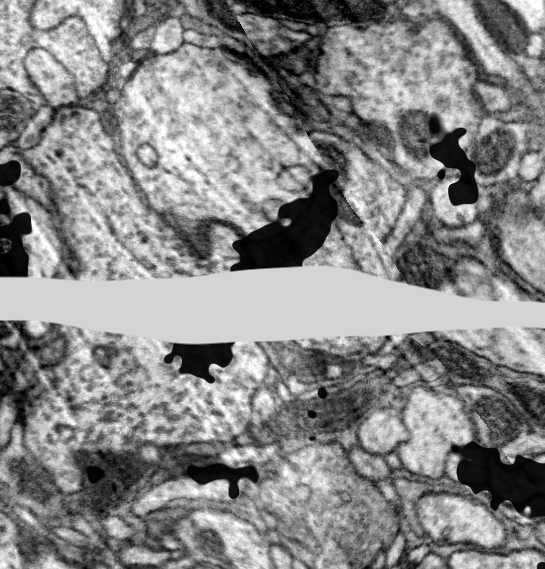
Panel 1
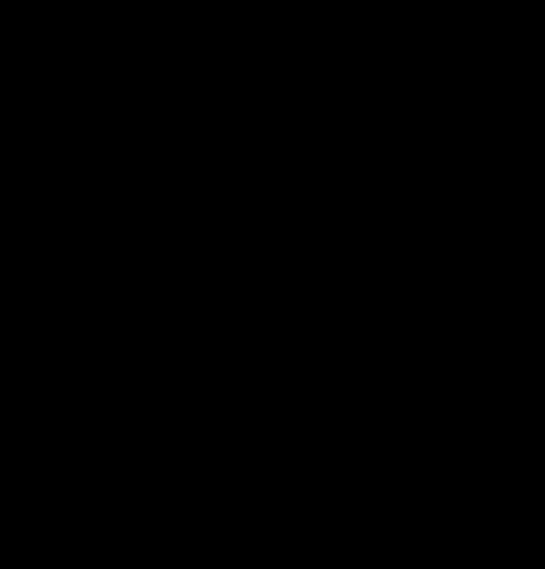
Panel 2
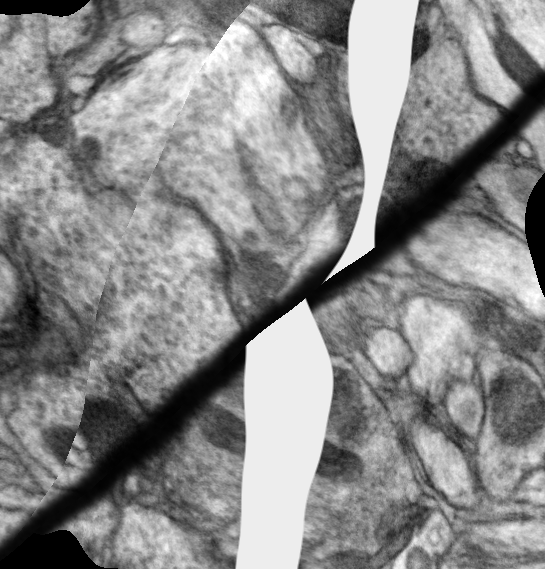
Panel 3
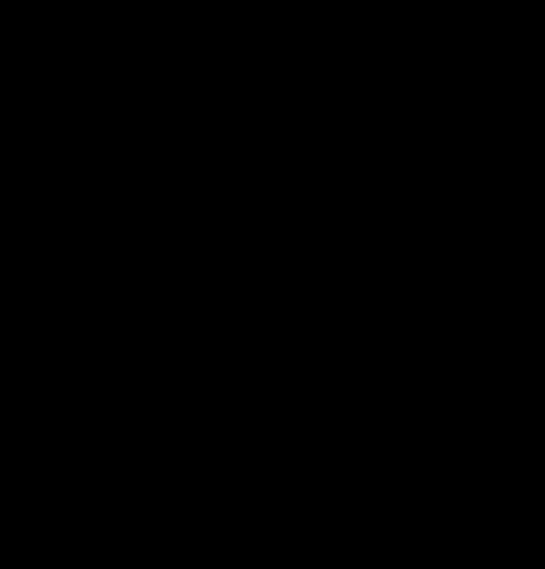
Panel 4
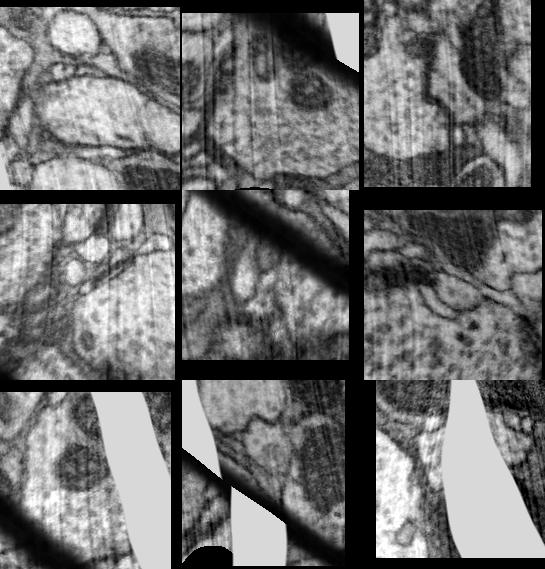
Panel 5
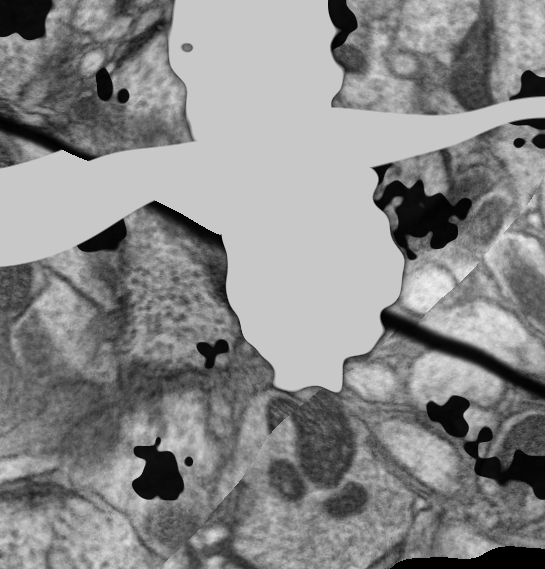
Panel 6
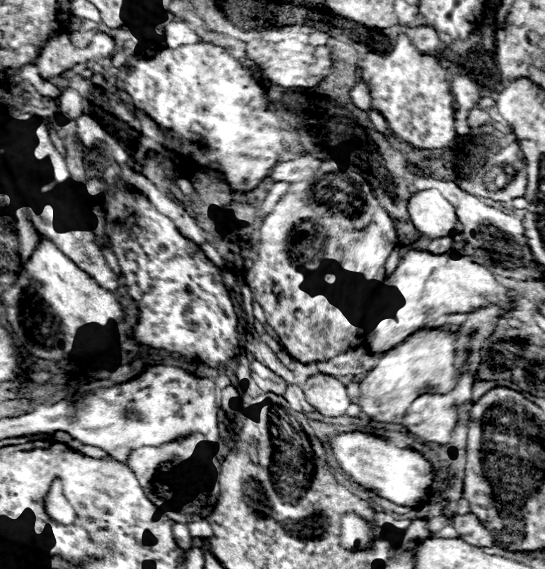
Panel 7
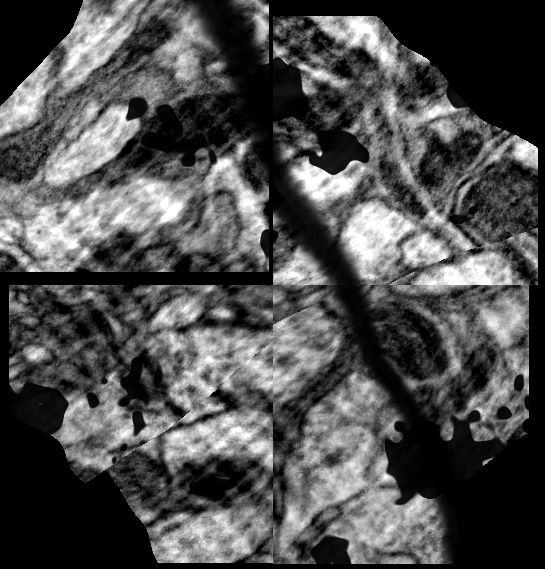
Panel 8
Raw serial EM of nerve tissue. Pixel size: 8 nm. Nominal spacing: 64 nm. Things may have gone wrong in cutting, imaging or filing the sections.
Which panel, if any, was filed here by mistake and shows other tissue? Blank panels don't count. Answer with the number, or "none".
none

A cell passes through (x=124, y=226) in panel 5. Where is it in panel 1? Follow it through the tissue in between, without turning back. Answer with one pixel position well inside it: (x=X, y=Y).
(x=168, y=37)

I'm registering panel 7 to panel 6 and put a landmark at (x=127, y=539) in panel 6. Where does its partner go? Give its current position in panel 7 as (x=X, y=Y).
(x=131, y=494)

